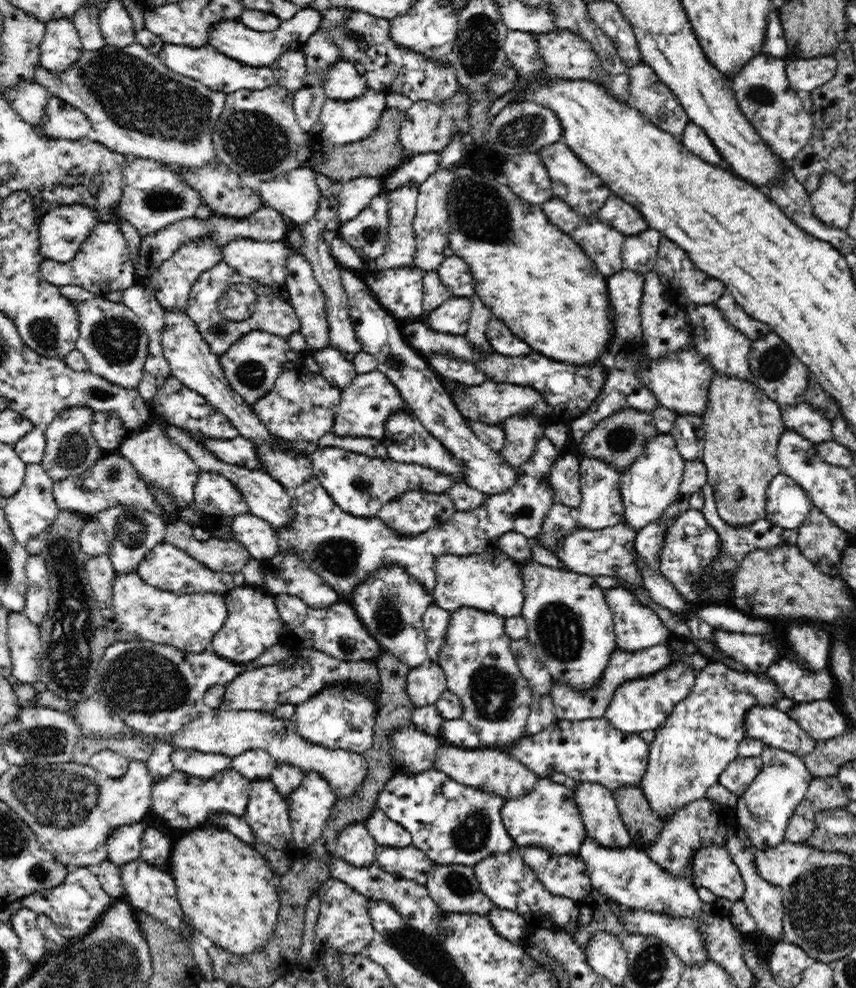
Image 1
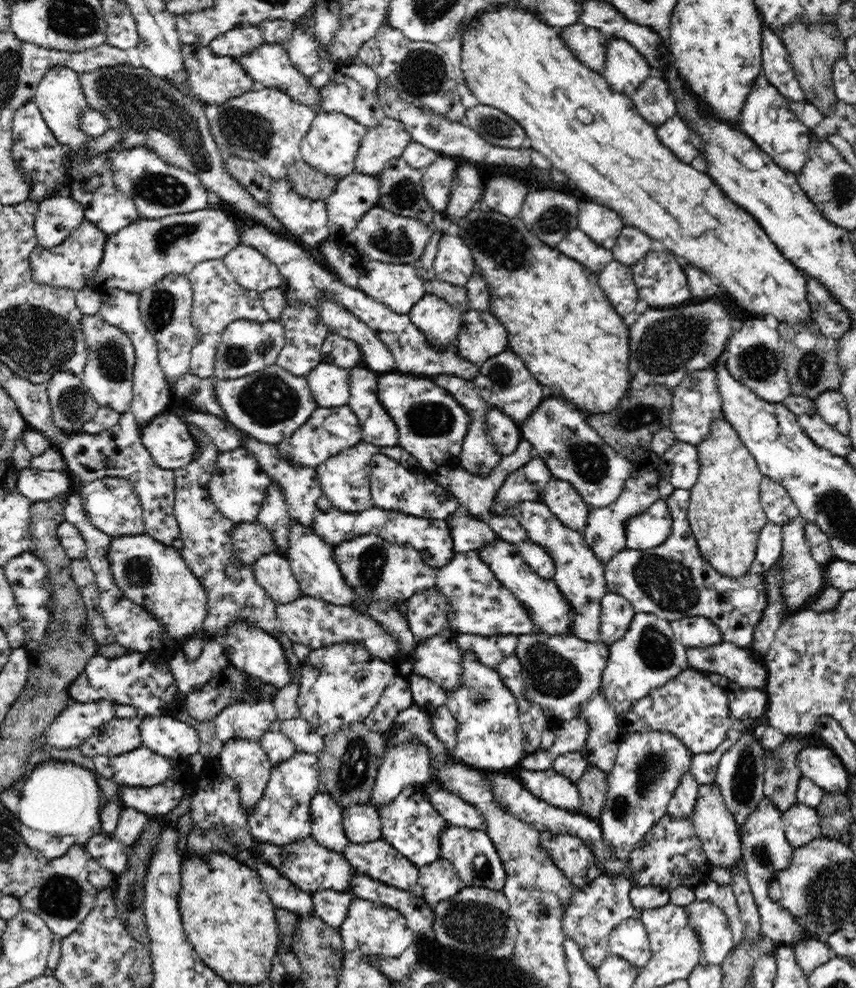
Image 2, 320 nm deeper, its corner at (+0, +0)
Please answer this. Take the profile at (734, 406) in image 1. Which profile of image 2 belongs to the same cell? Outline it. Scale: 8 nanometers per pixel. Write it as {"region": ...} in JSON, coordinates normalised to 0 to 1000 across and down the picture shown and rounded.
{"region":[[[842,422],[832,427],[827,441],[814,451],[817,481],[806,497],[804,531],[813,546],[815,558],[839,581],[864,586],[882,569],[887,540],[898,529],[888,508],[888,489],[894,482],[881,463]]]}

